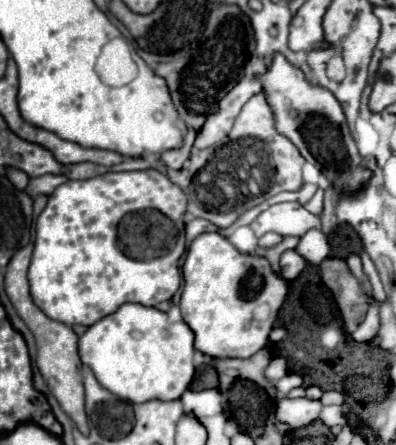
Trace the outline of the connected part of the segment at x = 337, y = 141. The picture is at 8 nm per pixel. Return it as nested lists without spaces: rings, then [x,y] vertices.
[[[276,52],[276,56],[272,58],[272,64],[266,68],[266,72],[242,78],[220,100],[218,112],[208,116],[208,120],[204,122],[202,130],[196,136],[194,146],[204,150],[214,144],[220,144],[224,140],[224,136],[230,132],[232,122],[238,116],[238,112],[242,110],[242,106],[252,96],[256,96],[260,92],[264,92],[268,106],[272,108],[276,132],[280,132],[284,138],[292,140],[292,144],[296,144],[300,156],[304,156],[306,162],[316,164],[328,176],[328,180],[332,180],[338,186],[338,190],[346,190],[346,192],[358,190],[360,184],[364,184],[370,178],[370,172],[360,166],[362,158],[360,158],[356,144],[350,136],[350,130],[348,130],[348,124],[346,124],[346,118],[342,114],[338,100],[326,88],[310,84],[306,80],[304,72],[300,68],[292,66],[280,52]]]

